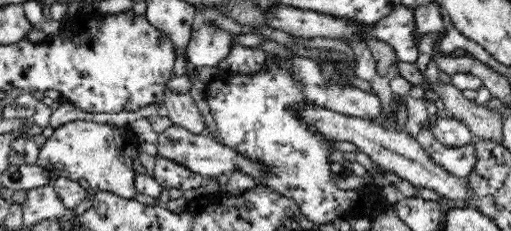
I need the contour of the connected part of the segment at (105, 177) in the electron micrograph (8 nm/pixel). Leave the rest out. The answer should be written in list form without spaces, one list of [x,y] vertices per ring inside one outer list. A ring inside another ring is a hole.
[[[69,121],[48,132],[48,140],[40,148],[36,165],[57,177],[74,181],[85,179],[93,193],[109,191],[123,199],[135,199],[138,192],[135,190],[133,161],[140,156],[139,145],[140,140],[131,125],[118,127],[95,121]]]

